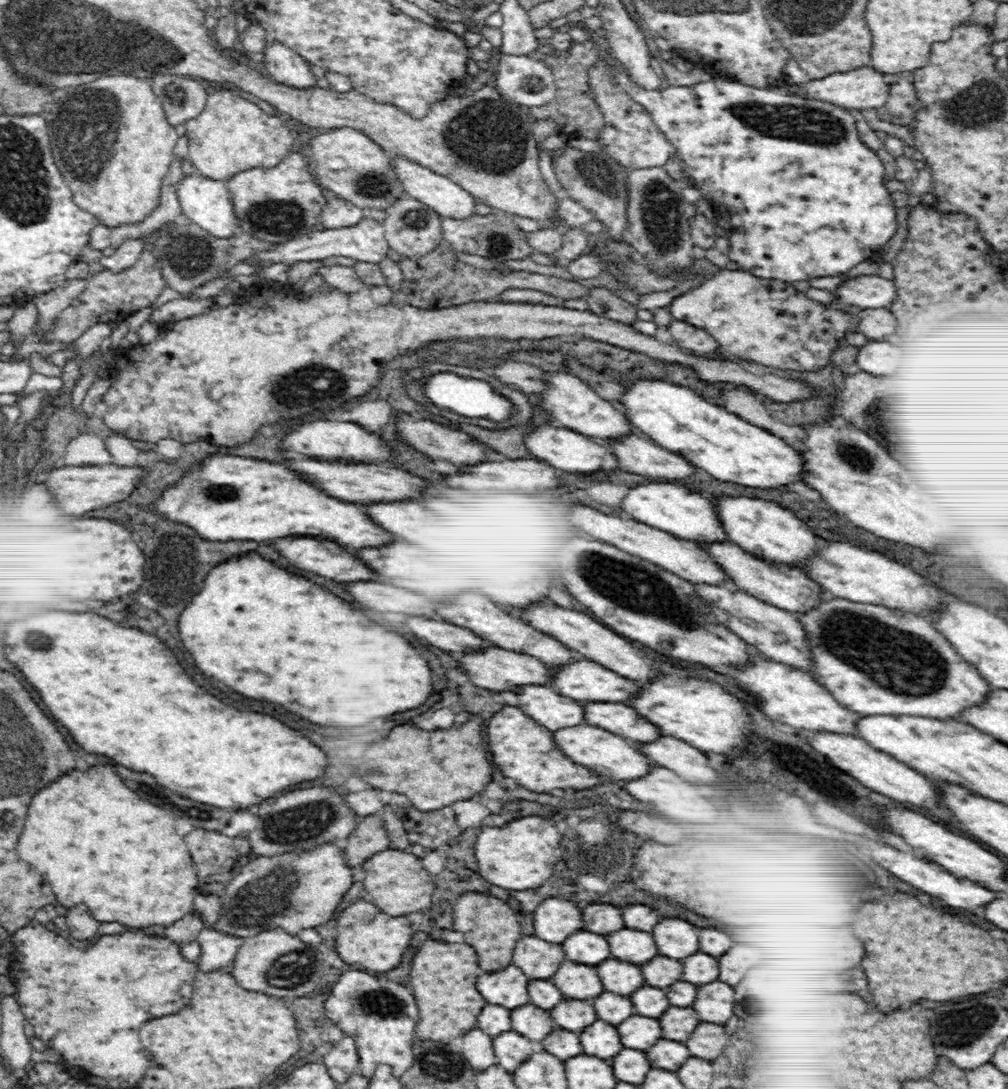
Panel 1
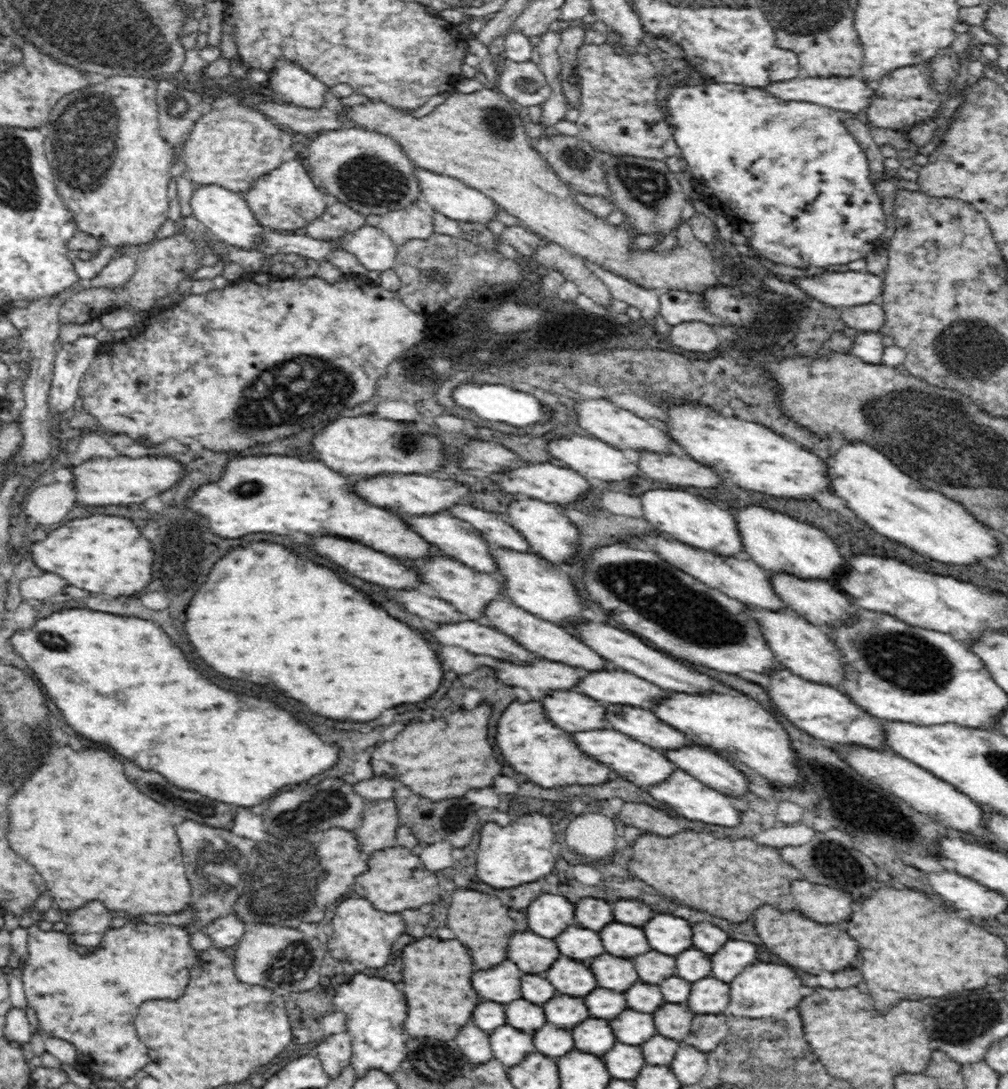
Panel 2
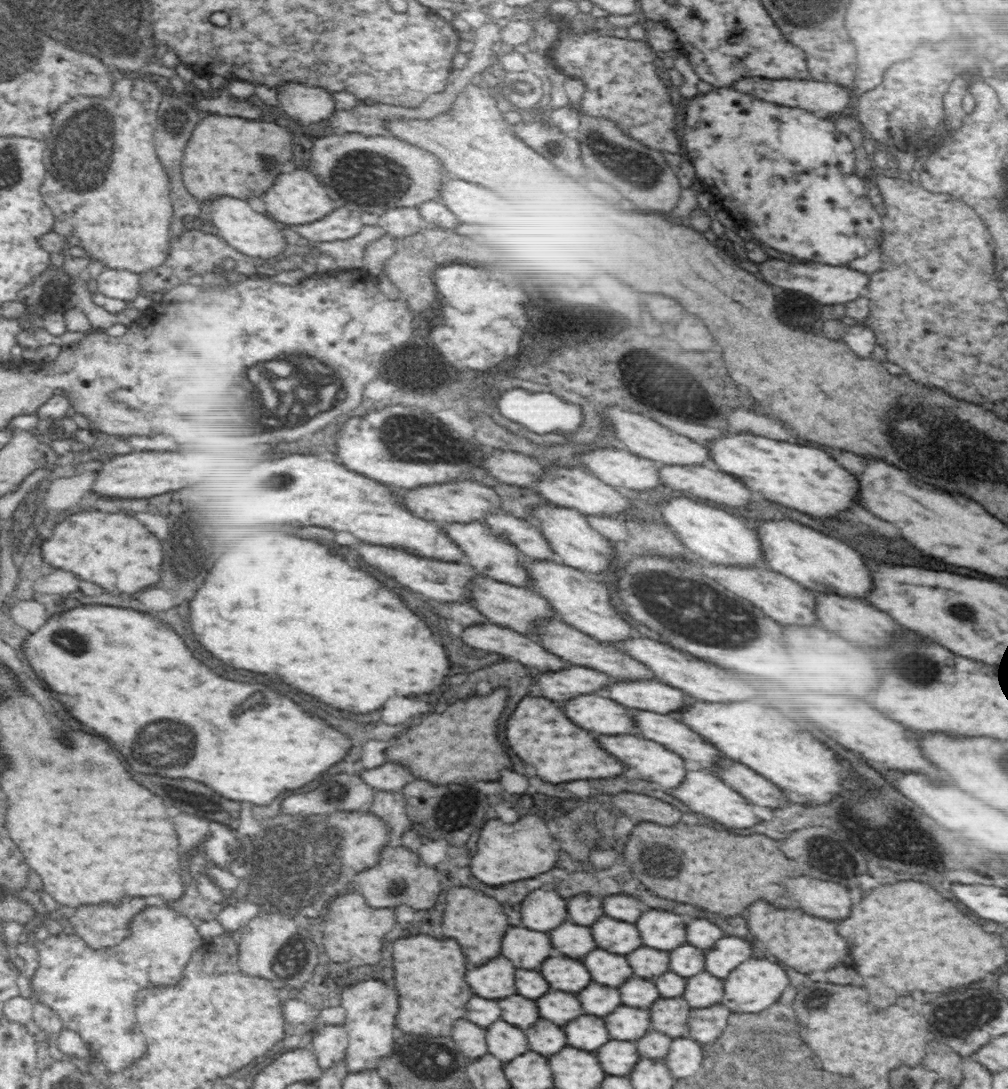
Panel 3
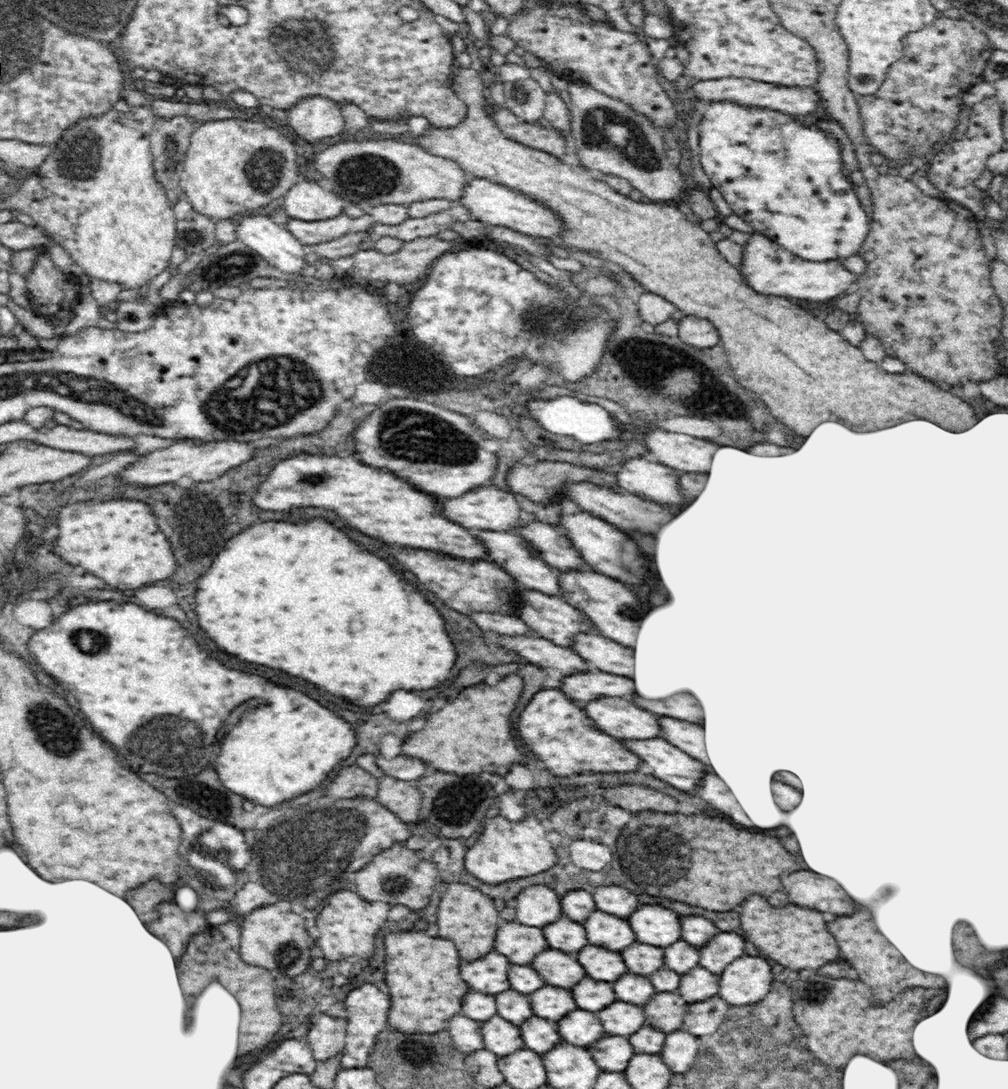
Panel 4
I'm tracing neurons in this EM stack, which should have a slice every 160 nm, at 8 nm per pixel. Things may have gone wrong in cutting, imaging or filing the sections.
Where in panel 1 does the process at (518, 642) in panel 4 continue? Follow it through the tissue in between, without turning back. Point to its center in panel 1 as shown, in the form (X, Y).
(440, 634)

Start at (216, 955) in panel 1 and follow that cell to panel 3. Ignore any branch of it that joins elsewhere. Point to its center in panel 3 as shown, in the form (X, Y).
(236, 914)

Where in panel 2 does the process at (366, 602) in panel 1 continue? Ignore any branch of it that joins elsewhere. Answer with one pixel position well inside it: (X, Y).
(436, 610)

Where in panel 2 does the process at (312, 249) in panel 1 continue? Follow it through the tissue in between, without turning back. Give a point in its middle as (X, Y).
(377, 253)

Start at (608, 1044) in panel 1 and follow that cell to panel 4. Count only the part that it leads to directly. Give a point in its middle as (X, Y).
(582, 1028)

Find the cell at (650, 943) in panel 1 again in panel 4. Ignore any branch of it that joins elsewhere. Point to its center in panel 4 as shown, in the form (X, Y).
(603, 931)

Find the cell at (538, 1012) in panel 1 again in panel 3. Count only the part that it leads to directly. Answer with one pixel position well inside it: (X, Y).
(521, 1013)

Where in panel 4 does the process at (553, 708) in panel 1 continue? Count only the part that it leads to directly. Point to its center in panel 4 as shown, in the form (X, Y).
(617, 717)

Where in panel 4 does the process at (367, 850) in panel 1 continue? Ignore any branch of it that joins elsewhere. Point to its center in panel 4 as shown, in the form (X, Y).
(404, 799)

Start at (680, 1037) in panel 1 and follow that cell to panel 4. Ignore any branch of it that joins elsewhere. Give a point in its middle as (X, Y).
(665, 1011)

